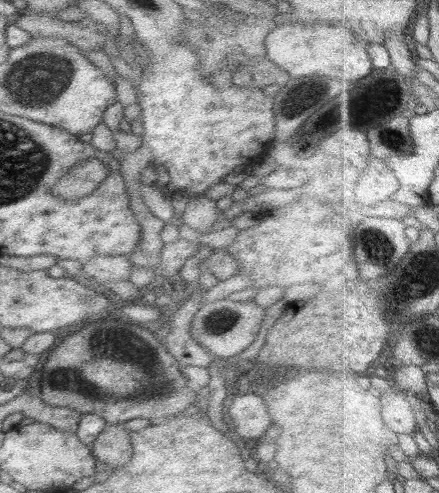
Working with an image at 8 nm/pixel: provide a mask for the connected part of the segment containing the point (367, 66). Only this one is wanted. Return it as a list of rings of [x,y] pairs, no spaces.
[[[283,24],[276,26],[264,38],[266,58],[287,70],[289,76],[325,76],[335,80],[356,82],[377,71],[373,60],[375,52],[367,42],[355,38],[353,29],[331,24]]]

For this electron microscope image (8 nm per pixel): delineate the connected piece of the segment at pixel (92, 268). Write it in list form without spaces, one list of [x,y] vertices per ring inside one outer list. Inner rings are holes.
[[[95,255],[81,266],[83,273],[95,282],[107,284],[117,280],[128,280],[132,264],[125,255]]]

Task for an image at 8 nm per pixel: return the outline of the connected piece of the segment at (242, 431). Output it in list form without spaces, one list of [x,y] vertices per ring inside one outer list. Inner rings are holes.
[[[249,392],[237,393],[236,398],[224,408],[224,415],[233,421],[235,434],[243,438],[236,441],[244,442],[261,437],[272,425],[265,402]]]

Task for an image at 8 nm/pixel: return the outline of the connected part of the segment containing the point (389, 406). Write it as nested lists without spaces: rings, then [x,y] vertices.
[[[394,387],[392,390],[386,390],[380,394],[380,397],[382,418],[390,430],[393,430],[397,435],[412,435],[419,430],[415,414],[400,390]]]

